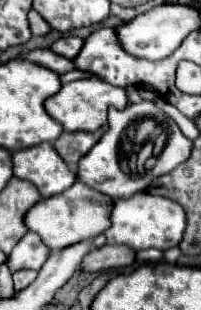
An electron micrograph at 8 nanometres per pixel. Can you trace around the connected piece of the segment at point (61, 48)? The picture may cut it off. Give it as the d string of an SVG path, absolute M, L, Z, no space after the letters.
M63 37L63 39L57 39L53 45L51 45L51 51L61 55L61 57L67 57L67 59L73 59L79 49L81 49L83 41L79 37Z

